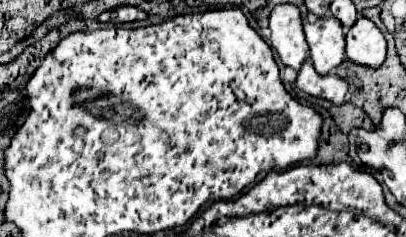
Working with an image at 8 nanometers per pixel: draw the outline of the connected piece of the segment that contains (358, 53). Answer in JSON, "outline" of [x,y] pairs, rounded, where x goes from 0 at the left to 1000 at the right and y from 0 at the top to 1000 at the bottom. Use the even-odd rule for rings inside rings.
{"outline":[[[887,72],[852,148],[852,232],[867,266],[931,291],[951,249],[951,165],[901,72]]]}

